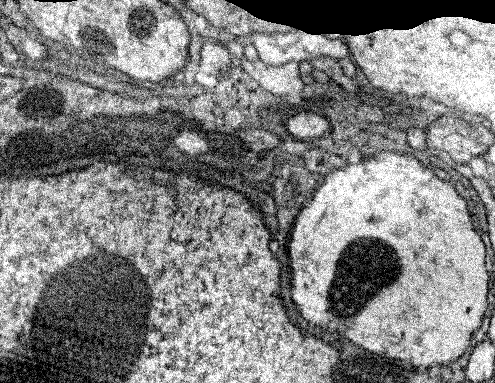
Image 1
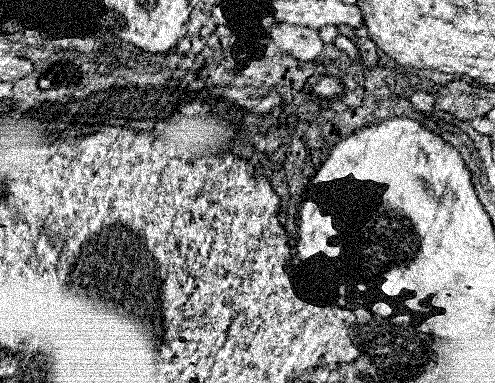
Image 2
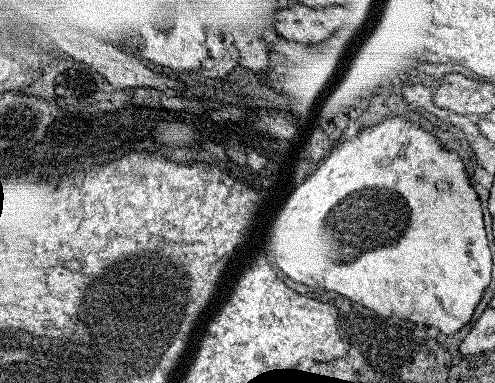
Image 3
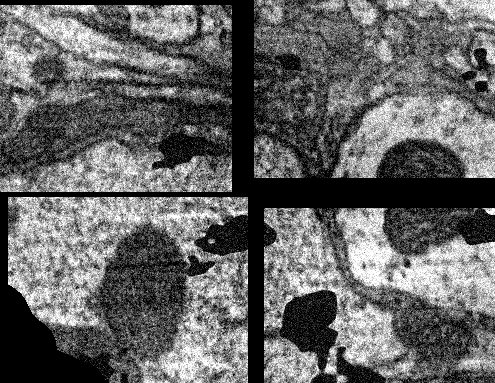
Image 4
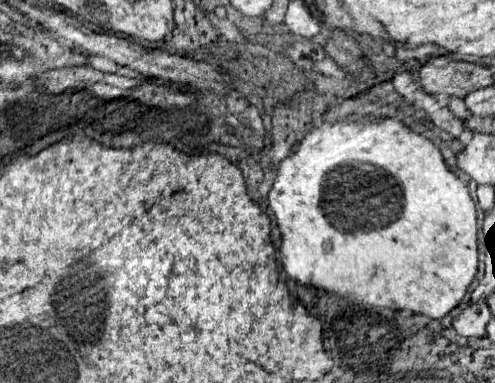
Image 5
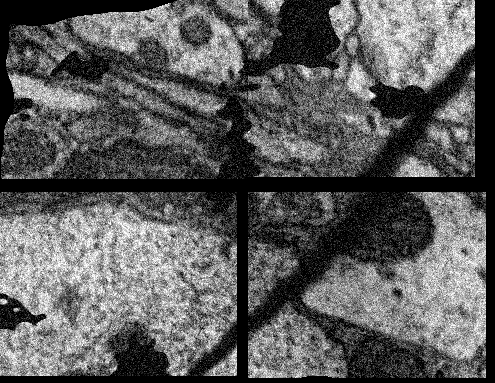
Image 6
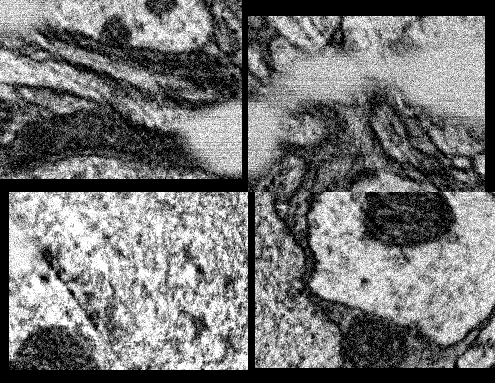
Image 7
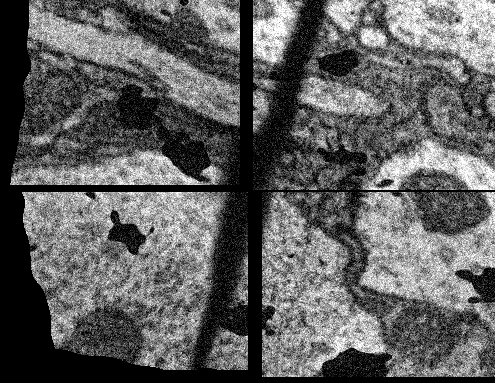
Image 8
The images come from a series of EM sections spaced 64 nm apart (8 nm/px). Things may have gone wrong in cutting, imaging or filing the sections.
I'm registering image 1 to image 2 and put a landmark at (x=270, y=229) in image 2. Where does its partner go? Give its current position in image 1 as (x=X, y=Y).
(x=257, y=261)

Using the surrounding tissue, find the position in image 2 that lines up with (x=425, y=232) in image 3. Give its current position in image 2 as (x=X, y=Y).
(x=441, y=258)

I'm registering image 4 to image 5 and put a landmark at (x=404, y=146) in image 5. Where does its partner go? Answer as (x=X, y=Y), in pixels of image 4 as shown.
(x=463, y=122)

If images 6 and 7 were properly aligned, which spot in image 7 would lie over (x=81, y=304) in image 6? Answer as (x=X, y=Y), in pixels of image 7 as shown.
(x=62, y=254)

